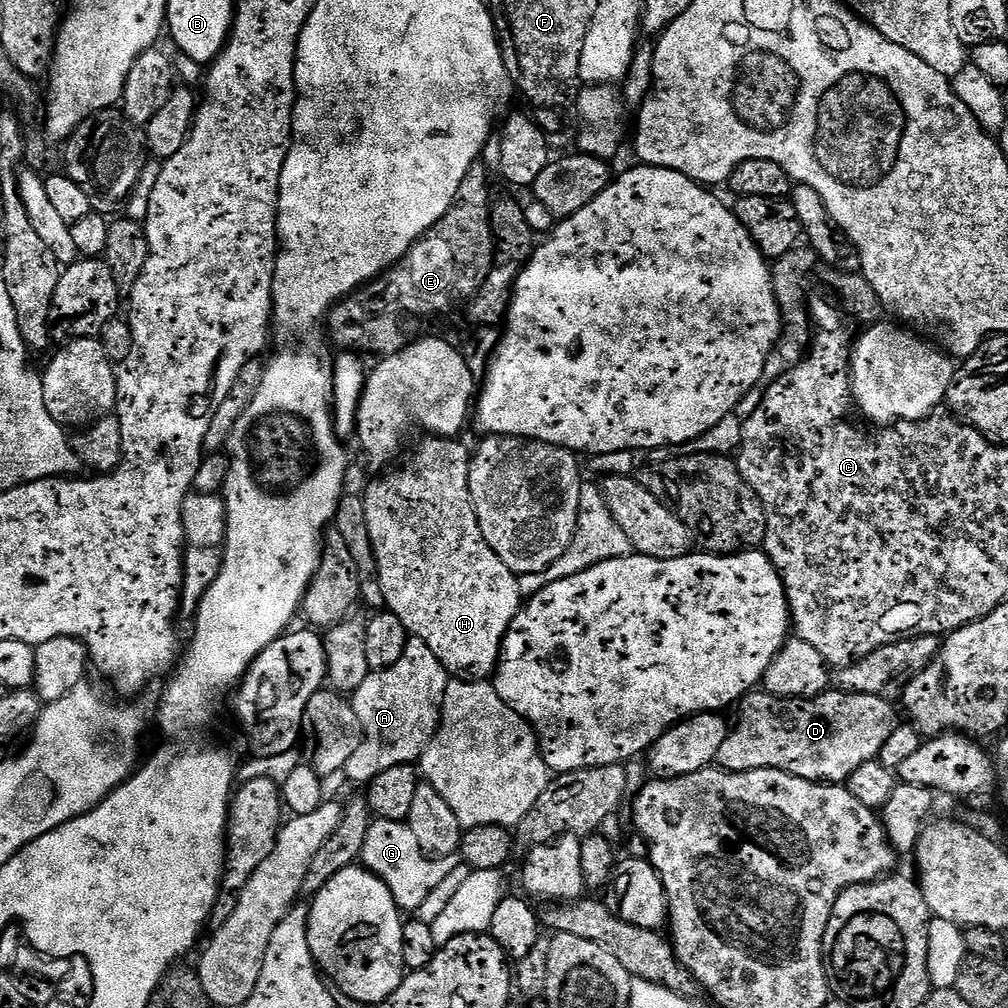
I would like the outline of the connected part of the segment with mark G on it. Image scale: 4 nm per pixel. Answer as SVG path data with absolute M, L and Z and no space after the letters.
M373 819L370 834L366 834L366 846L362 857L363 867L386 882L394 902L405 913L415 913L426 902L430 892L462 862L459 855L430 857L418 844L418 837L407 823L398 820Z

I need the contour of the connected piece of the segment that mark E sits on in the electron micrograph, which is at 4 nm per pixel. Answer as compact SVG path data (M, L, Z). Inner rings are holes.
M484 162L470 166L466 178L462 178L460 195L452 209L436 223L426 235L416 241L415 246L405 254L395 266L382 276L376 277L371 284L357 288L345 296L328 311L326 317L327 335L340 350L351 350L356 354L373 352L376 358L393 356L401 352L406 343L404 323L411 316L440 316L451 310L455 304L463 305L476 295L477 290L486 282L496 257L496 236L492 233L492 205L494 195L488 189L488 168Z

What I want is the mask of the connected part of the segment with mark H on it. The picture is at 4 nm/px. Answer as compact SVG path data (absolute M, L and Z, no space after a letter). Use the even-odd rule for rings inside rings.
M429 435L416 448L416 453L408 460L408 466L390 476L384 476L376 480L364 492L364 524L368 527L368 540L372 543L372 552L376 555L376 576L380 579L380 592L384 595L387 611L398 614L402 618L402 624L412 636L422 638L430 650L442 662L442 666L453 677L471 678L473 680L488 680L495 673L496 661L500 659L500 647L504 644L504 635L508 632L509 626L521 610L522 597L520 595L520 581L516 573L511 572L490 550L486 538L482 538L482 526L478 526L478 514L474 510L474 502L470 494L470 466L472 457L469 449L464 449L459 439L447 436Z

